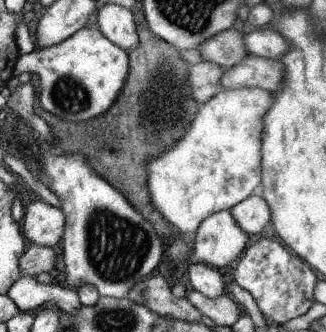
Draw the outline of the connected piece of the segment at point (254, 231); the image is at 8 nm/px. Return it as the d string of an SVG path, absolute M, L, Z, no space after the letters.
M259 191L232 206L231 210L237 224L249 236L261 236L265 226L272 222L270 206Z

